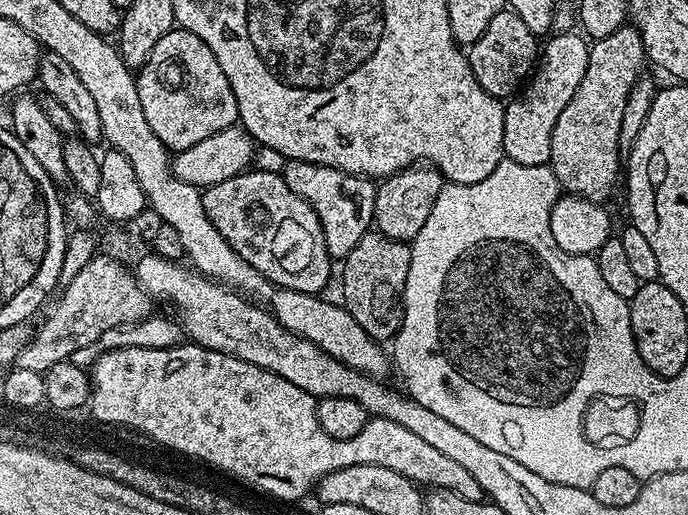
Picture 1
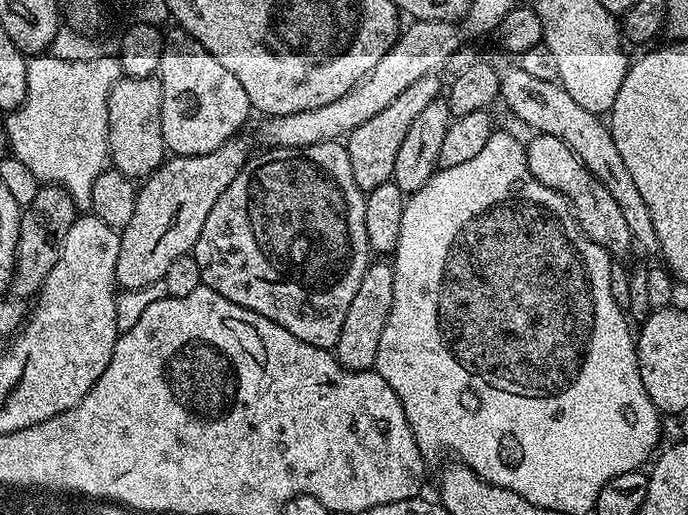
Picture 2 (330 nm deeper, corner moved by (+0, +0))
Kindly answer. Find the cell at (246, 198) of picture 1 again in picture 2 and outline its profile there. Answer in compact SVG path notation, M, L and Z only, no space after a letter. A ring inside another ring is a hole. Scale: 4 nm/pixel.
M331 140L318 142L318 146L302 146L301 148L268 148L261 156L253 155L247 164L242 166L238 178L222 190L222 198L214 202L214 210L202 225L202 234L198 234L198 242L193 246L190 255L198 262L198 270L202 270L200 279L203 287L222 294L222 298L230 298L238 306L246 310L254 310L270 322L278 322L294 338L302 342L310 342L310 346L318 346L329 350L335 349L338 334L342 334L342 322L346 322L346 310L350 310L350 301L358 291L362 282L362 274L366 274L370 263L370 249L366 238L366 206L364 198L366 193L354 182L354 170L350 166L350 154L343 143Z

